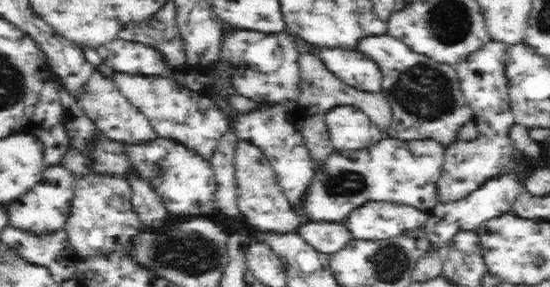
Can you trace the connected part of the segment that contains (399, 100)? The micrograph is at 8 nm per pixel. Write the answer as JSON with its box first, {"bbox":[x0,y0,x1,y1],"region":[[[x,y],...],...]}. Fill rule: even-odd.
{"bbox":[356,33,473,145],"region":[[[387,33],[364,37],[356,49],[376,61],[382,71],[382,93],[392,110],[392,121],[385,135],[401,140],[432,138],[448,145],[457,142],[463,127],[473,122],[472,106],[462,92],[454,66],[418,53],[400,38]]]}

